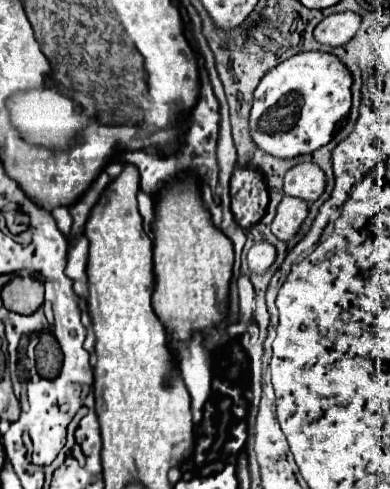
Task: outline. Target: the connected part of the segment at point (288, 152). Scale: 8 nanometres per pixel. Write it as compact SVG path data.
M300 52L276 68L272 68L254 90L254 104L250 110L250 136L252 142L270 156L276 158L296 158L302 154L310 154L322 146L326 146L336 132L346 124L352 96L350 96L352 76L350 70L332 54L326 52Z

